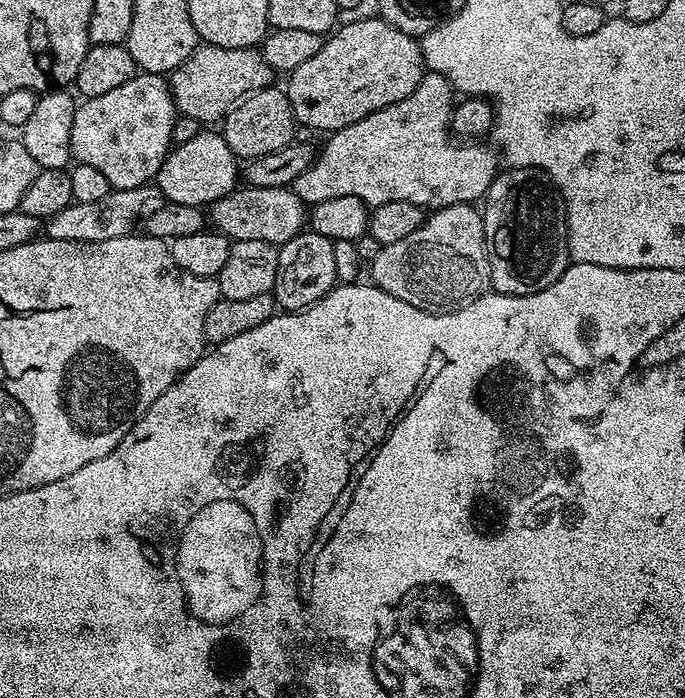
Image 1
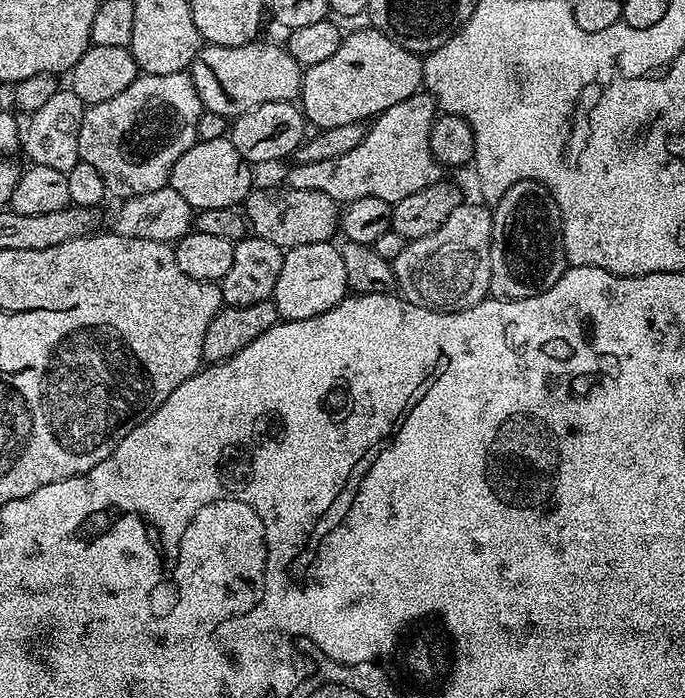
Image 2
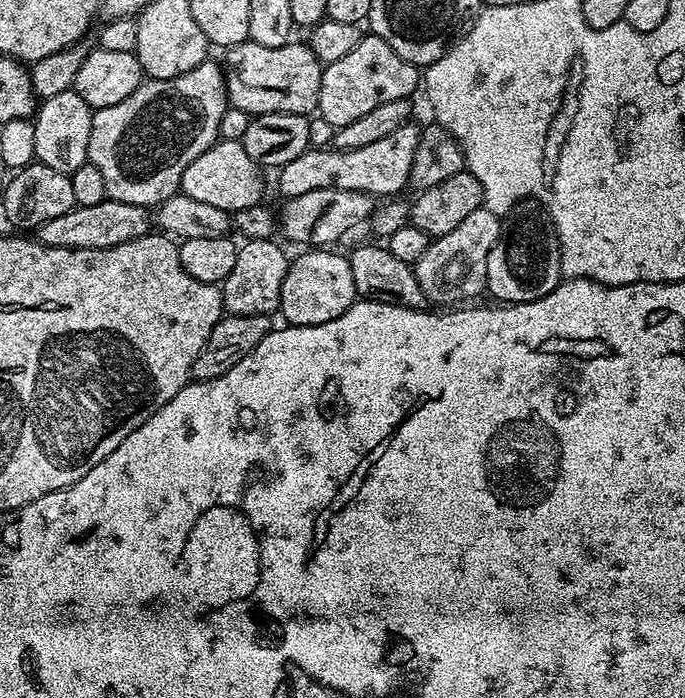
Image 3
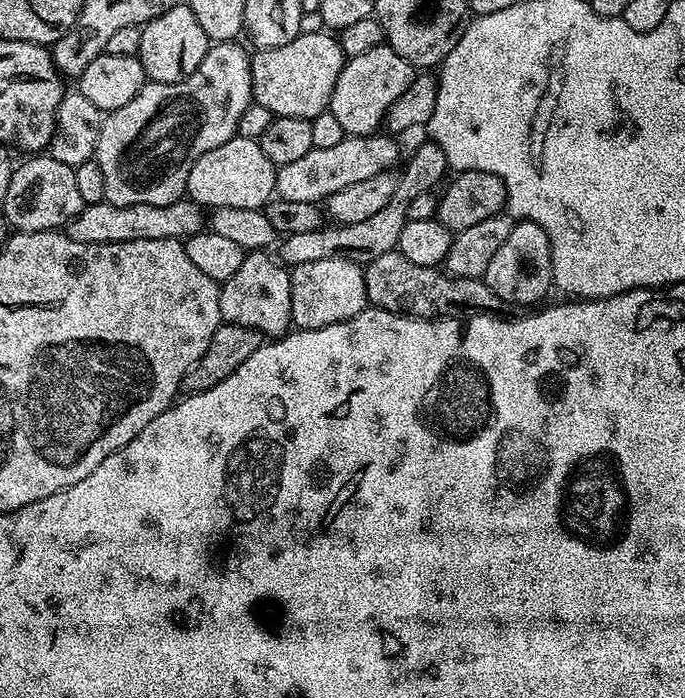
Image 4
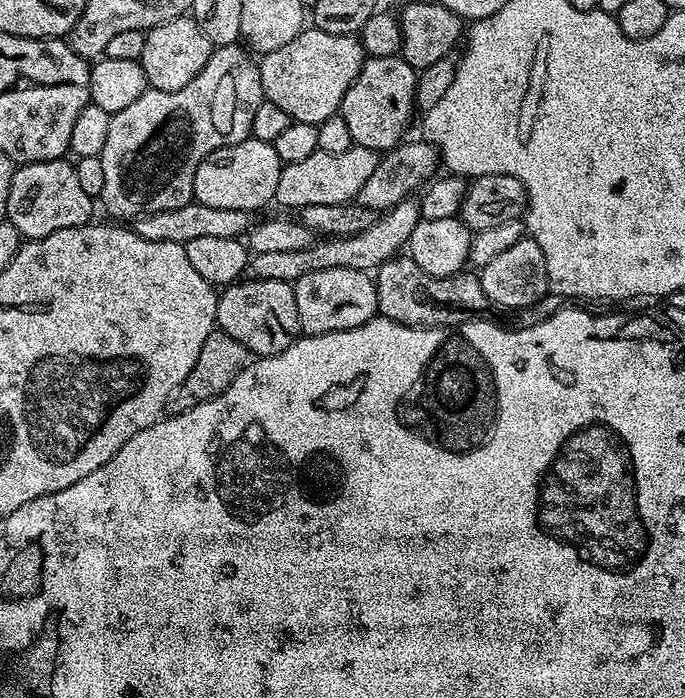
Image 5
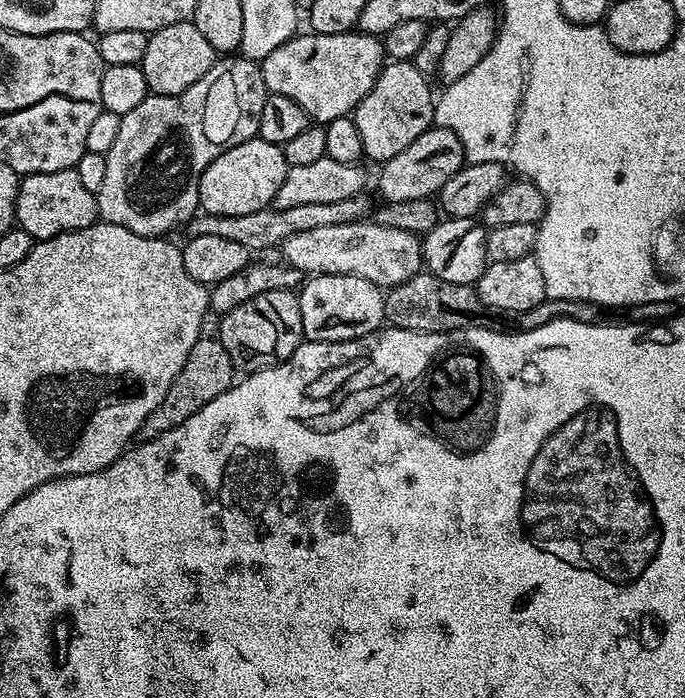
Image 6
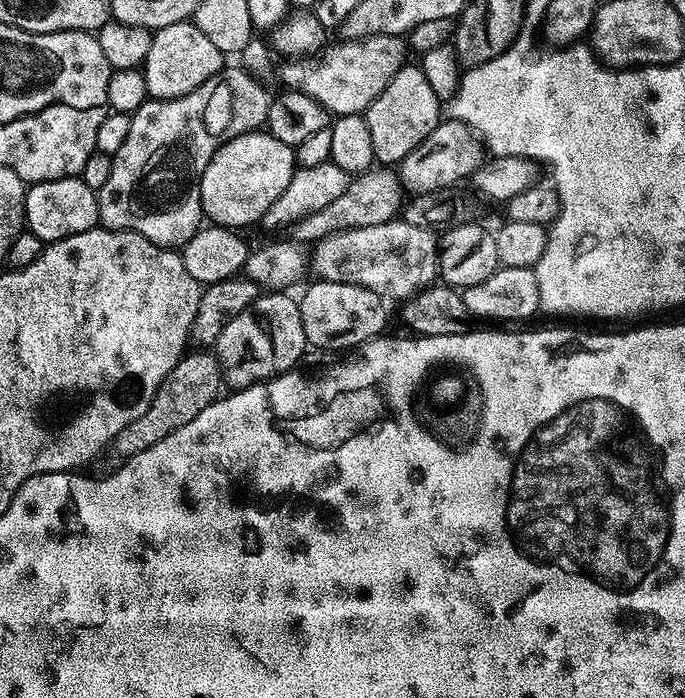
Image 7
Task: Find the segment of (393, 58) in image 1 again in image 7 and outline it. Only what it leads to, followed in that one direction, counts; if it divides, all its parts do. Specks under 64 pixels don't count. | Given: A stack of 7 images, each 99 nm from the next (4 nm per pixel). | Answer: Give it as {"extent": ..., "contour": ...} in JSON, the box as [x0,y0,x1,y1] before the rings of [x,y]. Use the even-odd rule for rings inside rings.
{"extent":[363,63,442,166],"contour":[[[405,63],[404,67],[390,78],[386,90],[374,98],[368,111],[363,113],[366,126],[369,127],[373,158],[380,166],[398,166],[426,138],[439,126],[442,119],[442,106],[426,82],[426,76],[415,63]]]}

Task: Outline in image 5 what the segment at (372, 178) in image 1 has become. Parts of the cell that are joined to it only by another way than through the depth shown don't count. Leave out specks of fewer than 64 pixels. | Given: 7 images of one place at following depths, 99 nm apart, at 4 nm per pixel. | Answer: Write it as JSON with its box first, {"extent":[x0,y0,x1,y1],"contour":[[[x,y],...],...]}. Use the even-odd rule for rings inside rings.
{"extent":[275,144,381,210],"contour":[[[353,144],[342,154],[317,151],[302,162],[283,165],[278,178],[275,203],[284,208],[299,210],[306,206],[330,206],[333,202],[346,204],[355,201],[360,195],[362,185],[370,179],[370,174],[378,166],[381,153],[366,146]]]}

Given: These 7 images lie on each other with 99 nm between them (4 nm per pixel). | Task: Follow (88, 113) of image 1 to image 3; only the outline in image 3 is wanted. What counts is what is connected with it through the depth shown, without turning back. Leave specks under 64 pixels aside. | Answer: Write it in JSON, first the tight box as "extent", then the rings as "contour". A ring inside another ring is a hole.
{"extent":[88,59,230,208],"contour":[[[215,59],[203,60],[194,70],[182,74],[173,80],[145,79],[144,83],[130,94],[130,98],[118,102],[115,106],[106,106],[93,111],[90,126],[90,146],[88,147],[88,163],[98,166],[106,181],[109,200],[130,202],[143,208],[158,206],[166,198],[180,192],[182,174],[186,174],[186,166],[198,158],[198,154],[206,151],[211,144],[217,143],[219,123],[223,112],[230,106],[228,90],[224,86],[224,70]]]}

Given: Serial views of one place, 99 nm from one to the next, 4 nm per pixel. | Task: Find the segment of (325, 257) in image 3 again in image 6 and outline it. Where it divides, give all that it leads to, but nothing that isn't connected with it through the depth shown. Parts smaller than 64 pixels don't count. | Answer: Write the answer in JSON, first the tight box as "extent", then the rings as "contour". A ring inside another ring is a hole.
{"extent":[298,274,385,342],"contour":[[[350,274],[309,275],[298,289],[305,341],[334,342],[357,340],[380,331],[385,323],[385,293],[374,282]]]}

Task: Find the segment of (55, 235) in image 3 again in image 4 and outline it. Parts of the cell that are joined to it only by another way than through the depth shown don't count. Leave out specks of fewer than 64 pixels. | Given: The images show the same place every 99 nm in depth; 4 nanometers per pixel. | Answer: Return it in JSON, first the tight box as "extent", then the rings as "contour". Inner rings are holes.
{"extent":[66,198,206,242],"contour":[[[187,198],[175,200],[166,206],[114,206],[103,204],[86,204],[83,210],[66,225],[66,231],[74,242],[138,242],[150,238],[170,238],[185,241],[188,237],[205,231],[206,212],[201,205]]]}

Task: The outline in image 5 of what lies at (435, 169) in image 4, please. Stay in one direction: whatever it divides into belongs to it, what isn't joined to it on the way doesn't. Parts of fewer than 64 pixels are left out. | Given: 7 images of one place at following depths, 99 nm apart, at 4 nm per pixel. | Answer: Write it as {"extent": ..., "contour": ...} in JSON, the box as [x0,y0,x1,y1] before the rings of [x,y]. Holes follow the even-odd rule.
{"extent":[246,195,420,284],"contour":[[[410,195],[392,208],[379,213],[376,224],[368,230],[362,230],[360,234],[320,238],[312,247],[302,250],[273,250],[249,255],[246,276],[250,280],[281,280],[292,284],[306,274],[314,274],[314,270],[349,268],[371,273],[407,245],[414,226],[418,226],[420,220],[420,201],[415,195]]]}

